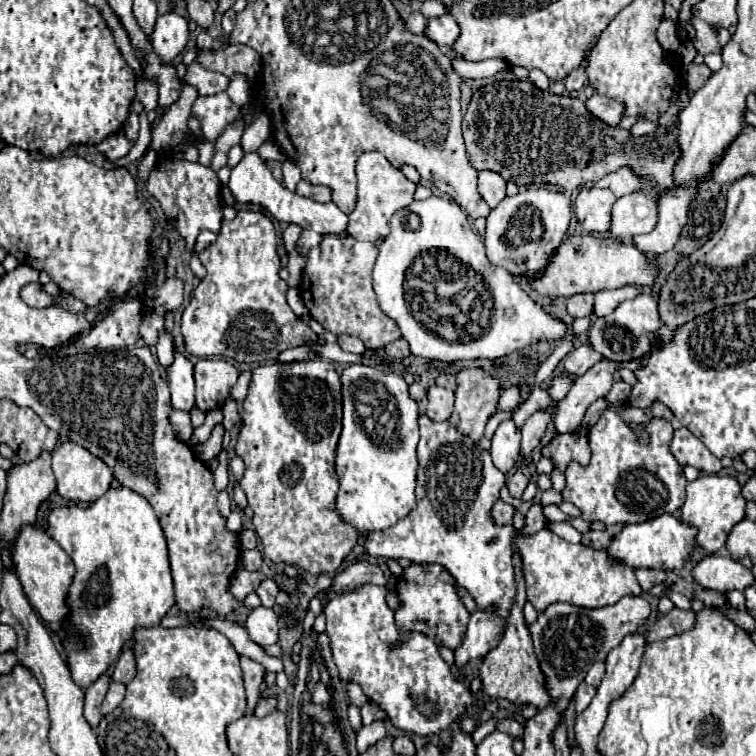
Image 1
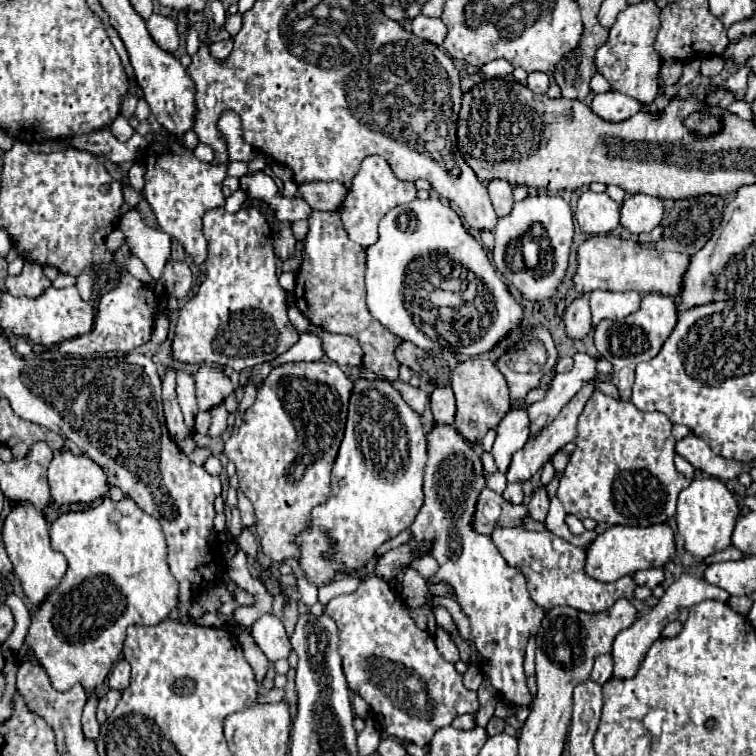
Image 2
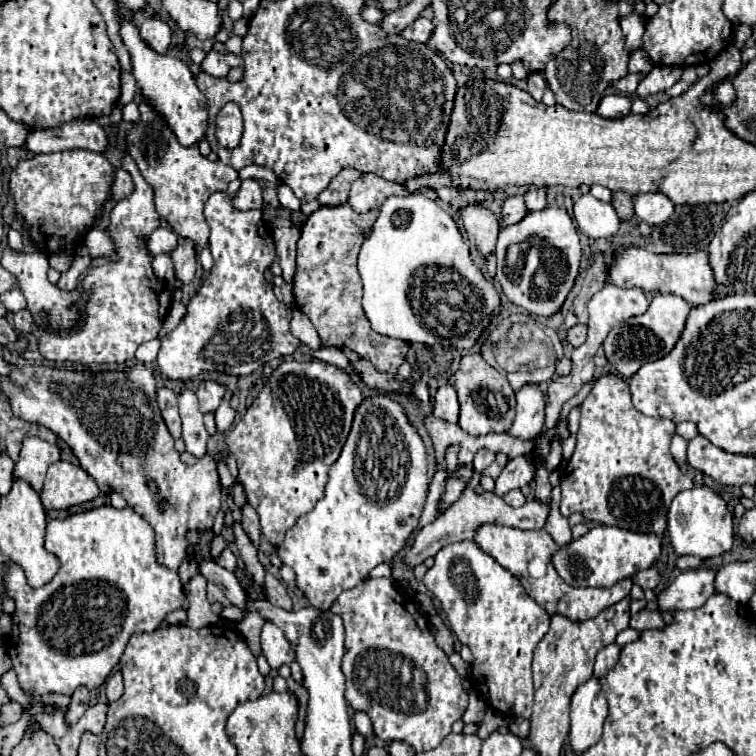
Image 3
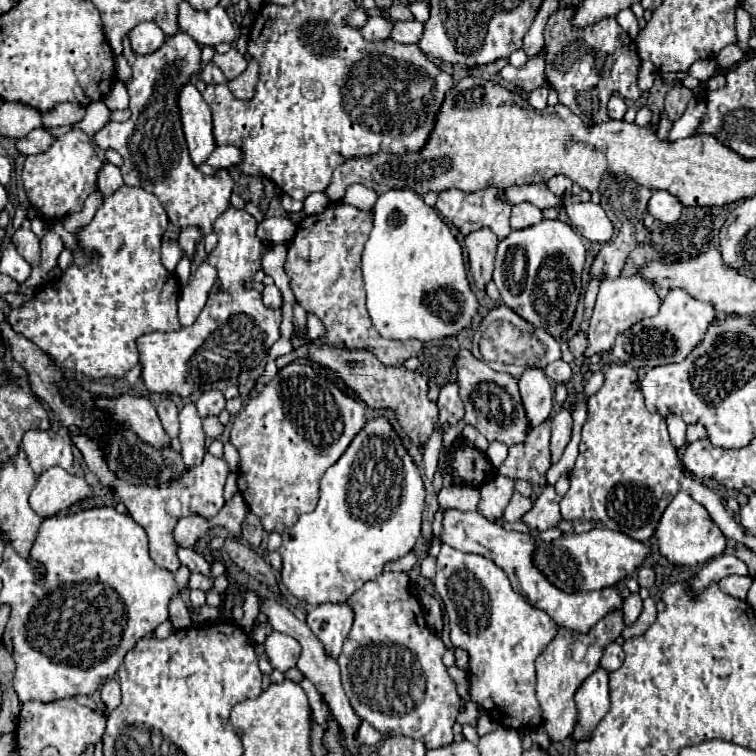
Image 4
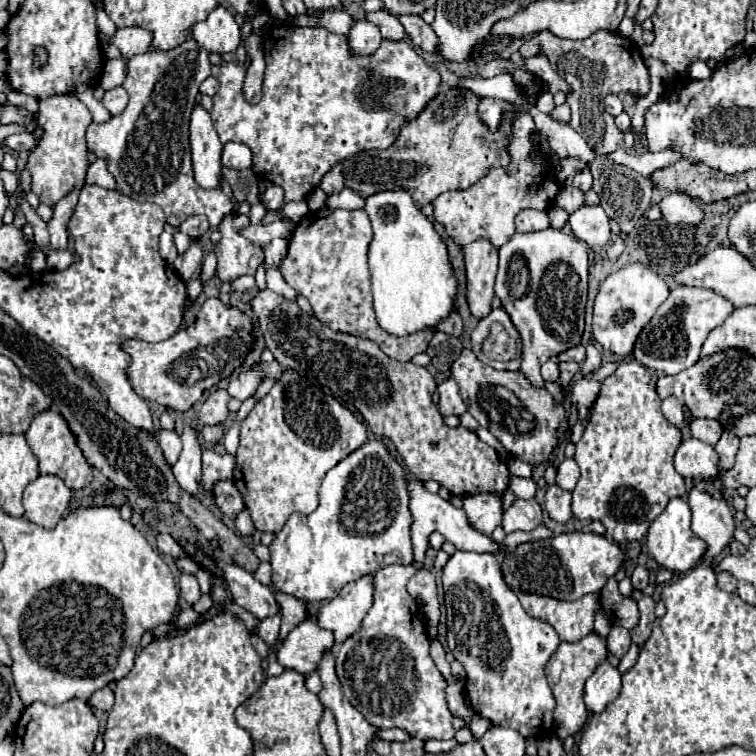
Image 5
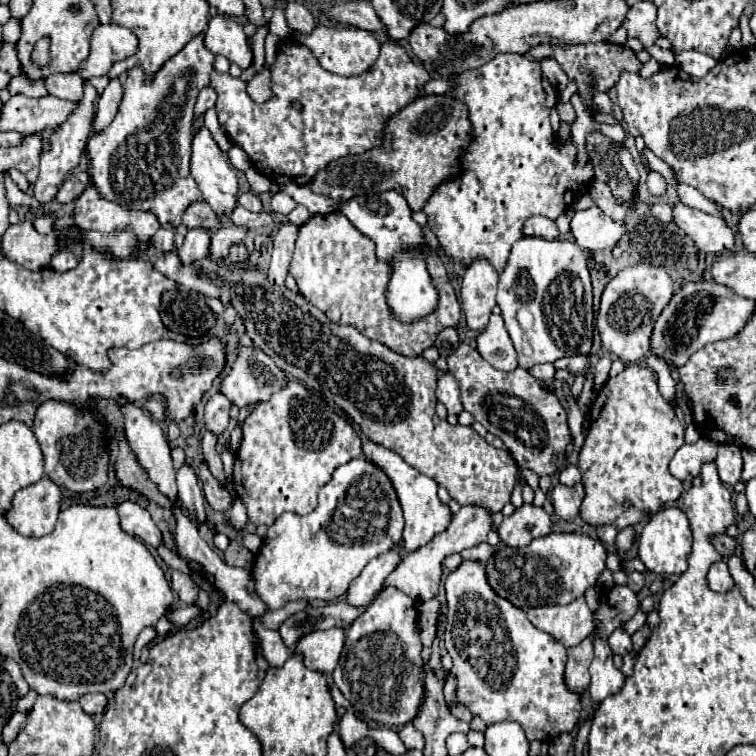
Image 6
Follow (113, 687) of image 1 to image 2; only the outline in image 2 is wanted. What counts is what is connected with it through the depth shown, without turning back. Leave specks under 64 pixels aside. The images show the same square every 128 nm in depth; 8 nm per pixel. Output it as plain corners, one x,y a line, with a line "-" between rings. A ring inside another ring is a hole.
108,692
100,702
98,702
98,722
100,724
104,724
106,722
106,718
112,714
112,710
116,708
116,704
118,704
118,700
120,700
120,692

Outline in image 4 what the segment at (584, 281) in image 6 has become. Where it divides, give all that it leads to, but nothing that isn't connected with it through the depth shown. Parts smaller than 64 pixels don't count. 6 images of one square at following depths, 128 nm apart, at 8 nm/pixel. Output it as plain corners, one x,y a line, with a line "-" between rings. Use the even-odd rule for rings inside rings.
542,220
532,228
512,230
510,236
498,244
494,282
508,308
536,328
544,328
550,336
560,338
574,320
582,288
584,258
586,248
582,238
568,224
-
526,368
520,376
520,394
532,426
542,424
552,412
552,388
540,368

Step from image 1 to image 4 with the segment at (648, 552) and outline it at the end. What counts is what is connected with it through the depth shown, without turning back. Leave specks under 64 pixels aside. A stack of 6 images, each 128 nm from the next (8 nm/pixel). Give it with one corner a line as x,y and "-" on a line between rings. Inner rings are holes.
594,528
584,534
564,534
554,542
540,542
536,546
532,560
534,566
548,578
550,584
564,590
566,594
576,594
614,586
616,582
630,578
646,556
648,548
642,542
632,540
622,532
614,532
608,528

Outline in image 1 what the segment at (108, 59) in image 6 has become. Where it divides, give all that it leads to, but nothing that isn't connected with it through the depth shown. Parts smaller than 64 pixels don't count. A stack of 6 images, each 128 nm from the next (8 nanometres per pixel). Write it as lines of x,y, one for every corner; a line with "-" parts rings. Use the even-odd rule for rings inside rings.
176,12
158,16
154,32
150,34
154,52
162,62
172,62
188,42
188,22

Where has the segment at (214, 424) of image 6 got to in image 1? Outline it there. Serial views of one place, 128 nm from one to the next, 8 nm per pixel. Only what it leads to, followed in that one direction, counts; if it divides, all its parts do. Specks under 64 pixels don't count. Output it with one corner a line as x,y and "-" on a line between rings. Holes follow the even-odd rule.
198,360
194,366
196,406
204,412
222,408
230,388
238,380
238,370
226,360

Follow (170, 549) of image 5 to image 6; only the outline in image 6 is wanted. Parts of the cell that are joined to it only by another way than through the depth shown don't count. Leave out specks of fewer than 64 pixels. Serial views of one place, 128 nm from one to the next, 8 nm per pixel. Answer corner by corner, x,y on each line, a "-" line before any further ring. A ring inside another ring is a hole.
122,502
118,506
118,516
120,516
120,528
126,534
132,534
132,536
144,540
152,548
156,548
162,542
162,534
156,528
156,524
146,508
142,508
134,502

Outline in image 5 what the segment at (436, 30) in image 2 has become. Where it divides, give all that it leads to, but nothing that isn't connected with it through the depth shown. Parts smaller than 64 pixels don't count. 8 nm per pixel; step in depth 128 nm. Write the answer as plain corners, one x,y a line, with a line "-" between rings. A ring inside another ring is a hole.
378,10
378,12
368,12
366,14
366,20
376,24
380,28
380,34
382,38
388,38
388,40
402,40
406,36
402,24
398,22
396,16
384,12
384,10

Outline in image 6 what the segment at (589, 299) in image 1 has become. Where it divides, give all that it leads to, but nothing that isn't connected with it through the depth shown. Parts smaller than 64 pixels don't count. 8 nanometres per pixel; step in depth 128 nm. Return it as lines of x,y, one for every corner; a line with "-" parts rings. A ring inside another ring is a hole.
570,356
570,358
560,358
554,362
554,368
560,370
568,370
570,374
578,376
578,374
584,374
586,372
586,366
588,366
588,358
586,356

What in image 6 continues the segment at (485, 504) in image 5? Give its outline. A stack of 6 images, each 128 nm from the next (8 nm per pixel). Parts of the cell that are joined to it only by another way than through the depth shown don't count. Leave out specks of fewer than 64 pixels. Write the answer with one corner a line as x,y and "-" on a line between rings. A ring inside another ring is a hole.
462,506
460,512
452,518
450,526
436,534
428,544
424,544
422,548
418,548
416,552
410,552
402,558
402,562
396,566
396,570
386,578
384,588
386,586
394,586
398,590
402,590
404,594
412,596
414,600
430,600
436,598
438,594
438,584
442,578
442,562
446,556
462,552
464,548
472,548
480,542
486,542
486,534
490,532
490,516
488,512
484,512
484,508
476,508
476,506

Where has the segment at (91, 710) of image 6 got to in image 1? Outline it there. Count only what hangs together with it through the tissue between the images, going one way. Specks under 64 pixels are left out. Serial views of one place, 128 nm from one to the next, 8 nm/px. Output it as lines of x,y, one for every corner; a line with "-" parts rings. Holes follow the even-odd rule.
126,648
122,652
122,656
118,658
114,670
112,670
112,680
120,682
120,684
128,684
136,674
136,662
134,662
134,652
130,648

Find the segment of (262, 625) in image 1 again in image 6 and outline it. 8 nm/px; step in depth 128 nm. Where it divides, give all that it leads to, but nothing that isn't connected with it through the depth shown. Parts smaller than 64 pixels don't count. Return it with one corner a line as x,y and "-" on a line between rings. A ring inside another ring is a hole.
330,628
320,632
310,632
296,644
294,652
304,656
304,664
316,672
330,674
338,660
344,646
344,630
342,628

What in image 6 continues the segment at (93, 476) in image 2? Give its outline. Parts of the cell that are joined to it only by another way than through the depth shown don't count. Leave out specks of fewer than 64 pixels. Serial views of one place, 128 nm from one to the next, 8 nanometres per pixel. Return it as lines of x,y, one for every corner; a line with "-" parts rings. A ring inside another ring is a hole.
48,476
40,478
36,484
30,484
22,490
18,490
14,494
14,500
12,500
12,506
8,512
4,512
8,524
20,532
22,536
28,536
28,538
40,538
40,536
46,536
54,530
56,526
56,516
60,512
60,500
62,500
62,494
60,494
60,488
56,484
52,484
52,480
48,480

